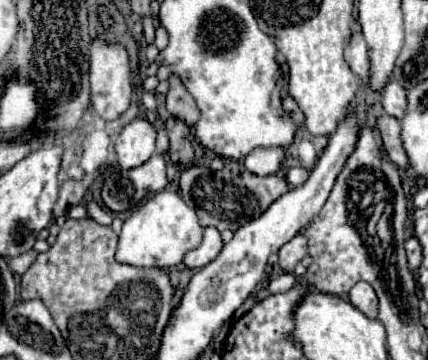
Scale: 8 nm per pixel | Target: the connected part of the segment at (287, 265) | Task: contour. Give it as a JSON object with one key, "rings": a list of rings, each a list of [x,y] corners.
{"rings":[[[299,233],[289,243],[279,249],[279,267],[287,273],[293,273],[295,265],[307,255],[307,239]]]}

